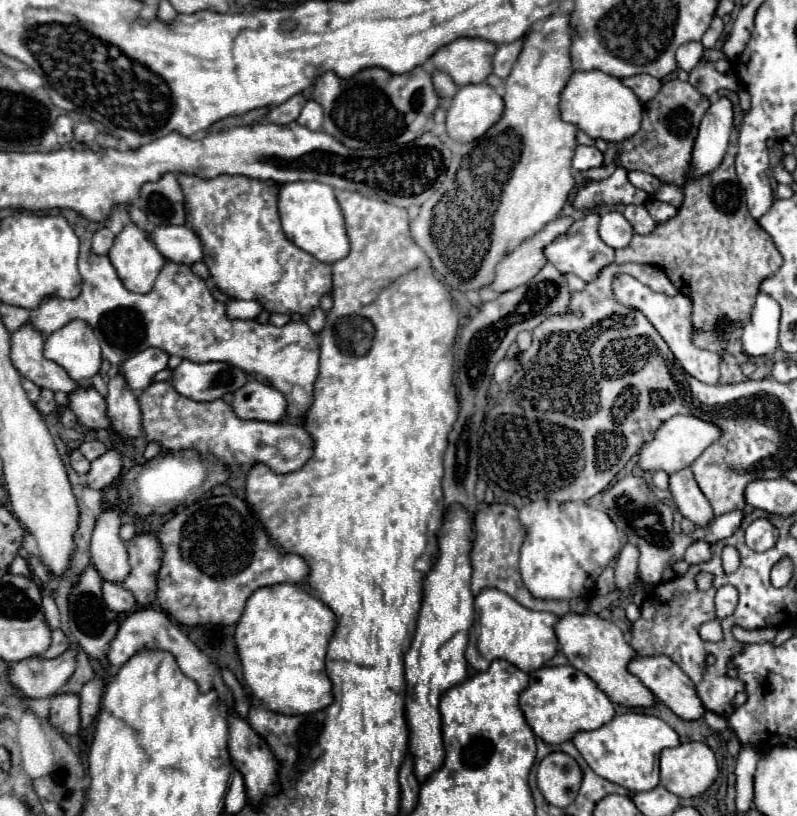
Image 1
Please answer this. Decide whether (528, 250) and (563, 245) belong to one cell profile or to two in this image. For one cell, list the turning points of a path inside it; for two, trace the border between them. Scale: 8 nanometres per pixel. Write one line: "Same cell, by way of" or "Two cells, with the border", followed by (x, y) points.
Two cells, with the border (547, 263), (544, 253), (545, 247), (558, 238), (558, 236), (564, 234), (573, 224), (573, 221)

